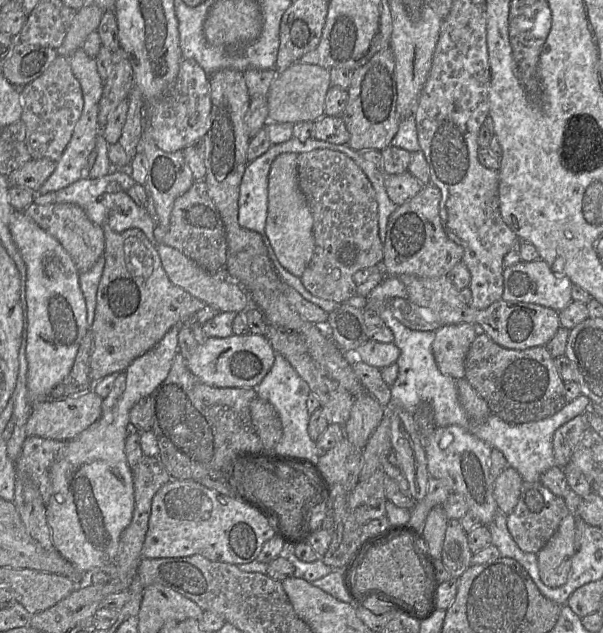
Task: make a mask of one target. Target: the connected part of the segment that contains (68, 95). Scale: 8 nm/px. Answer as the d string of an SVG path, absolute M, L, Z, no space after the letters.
M59 55L42 75L19 89L22 101L20 121L26 127L26 143L32 159L59 160L84 106L81 86L73 74L68 58Z

